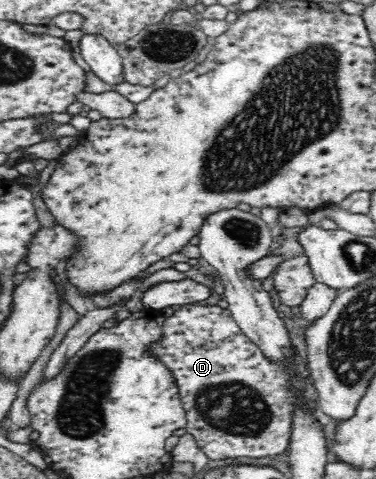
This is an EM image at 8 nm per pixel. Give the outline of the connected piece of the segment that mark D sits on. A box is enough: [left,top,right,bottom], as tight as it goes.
[155,303,318,460]

